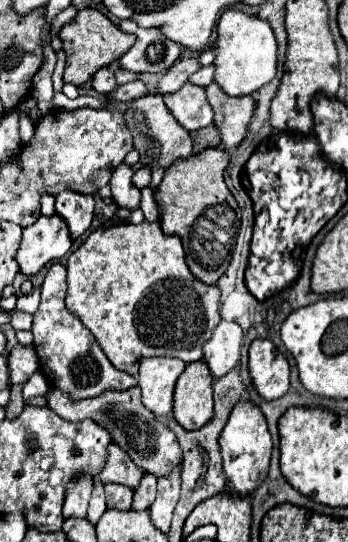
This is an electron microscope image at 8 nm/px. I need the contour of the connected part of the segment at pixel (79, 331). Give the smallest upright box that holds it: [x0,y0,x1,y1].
[32,264,136,400]

